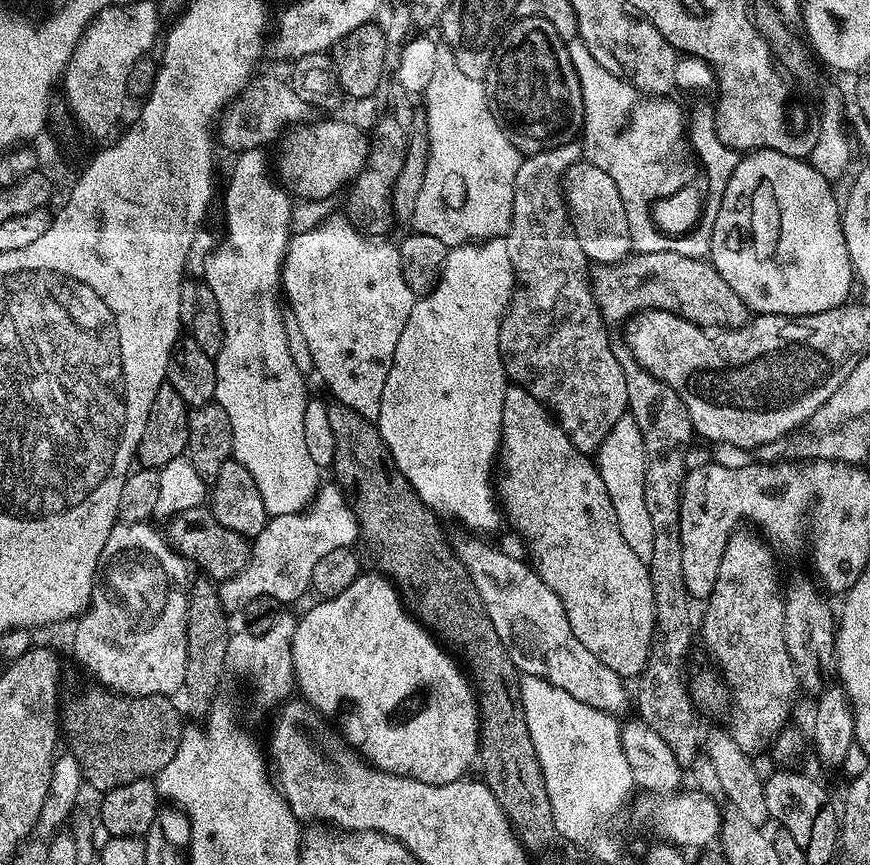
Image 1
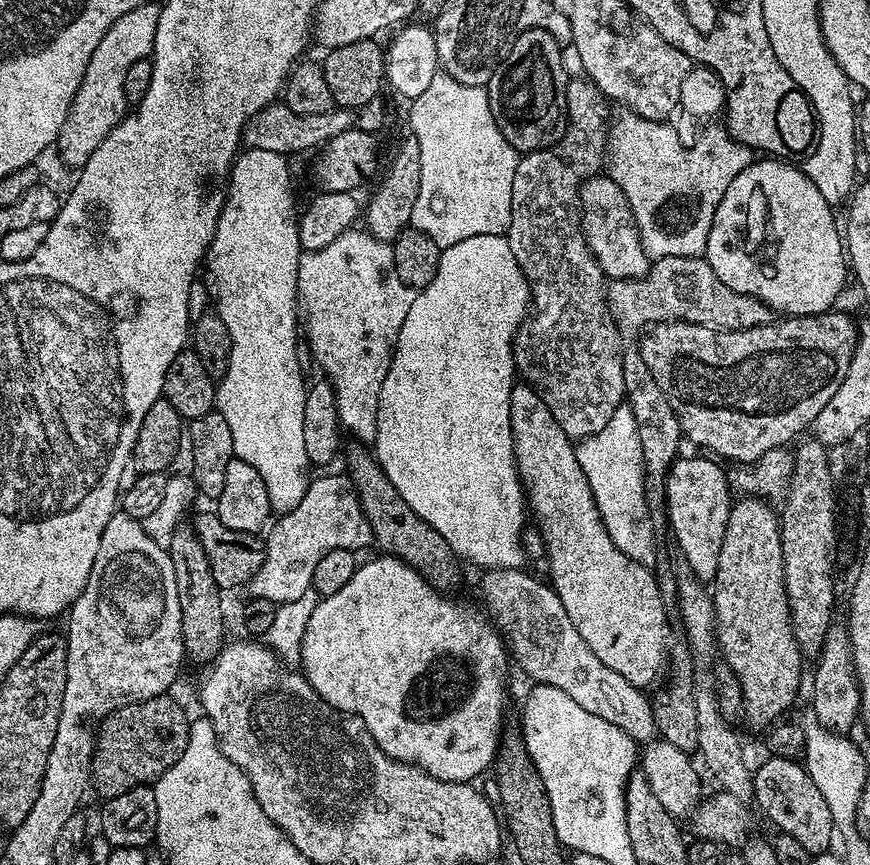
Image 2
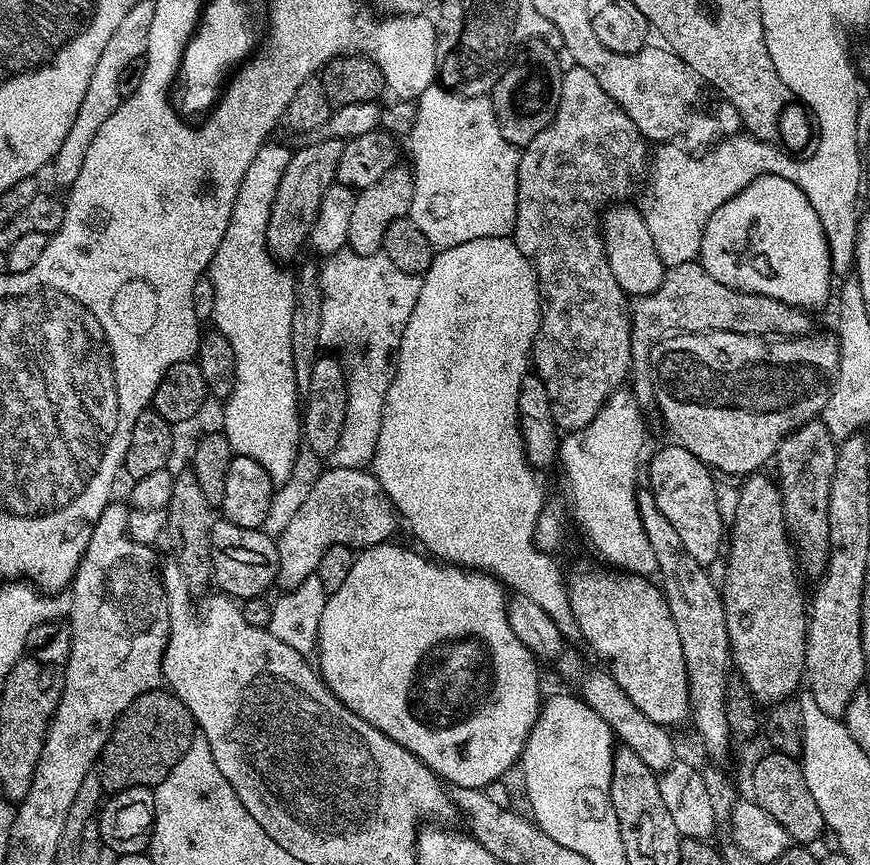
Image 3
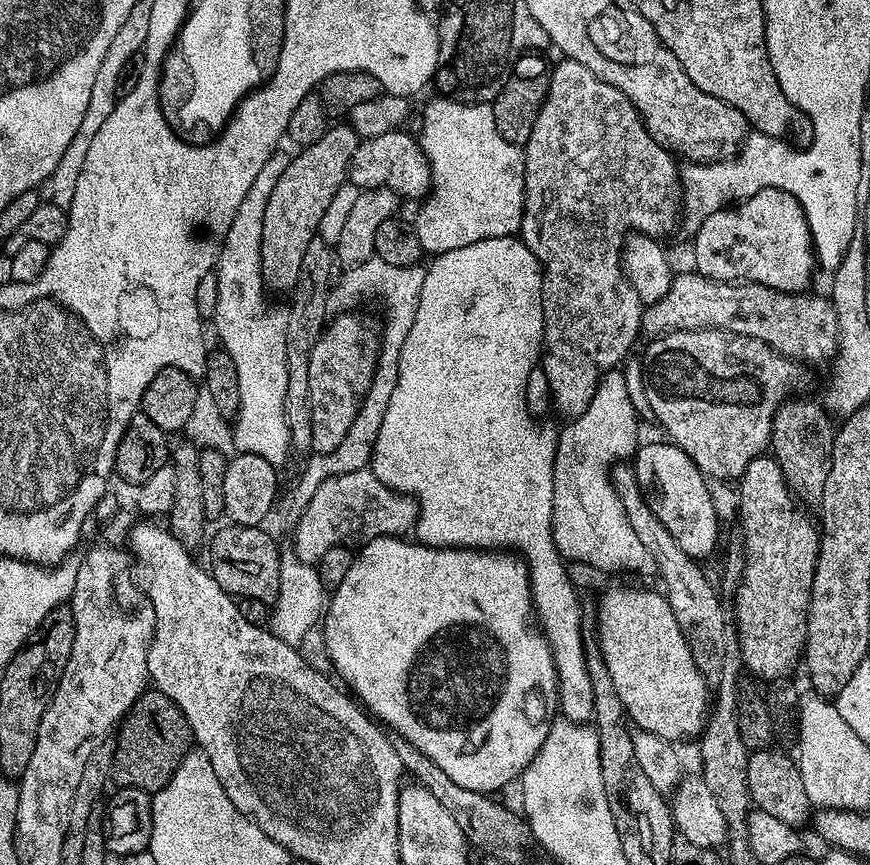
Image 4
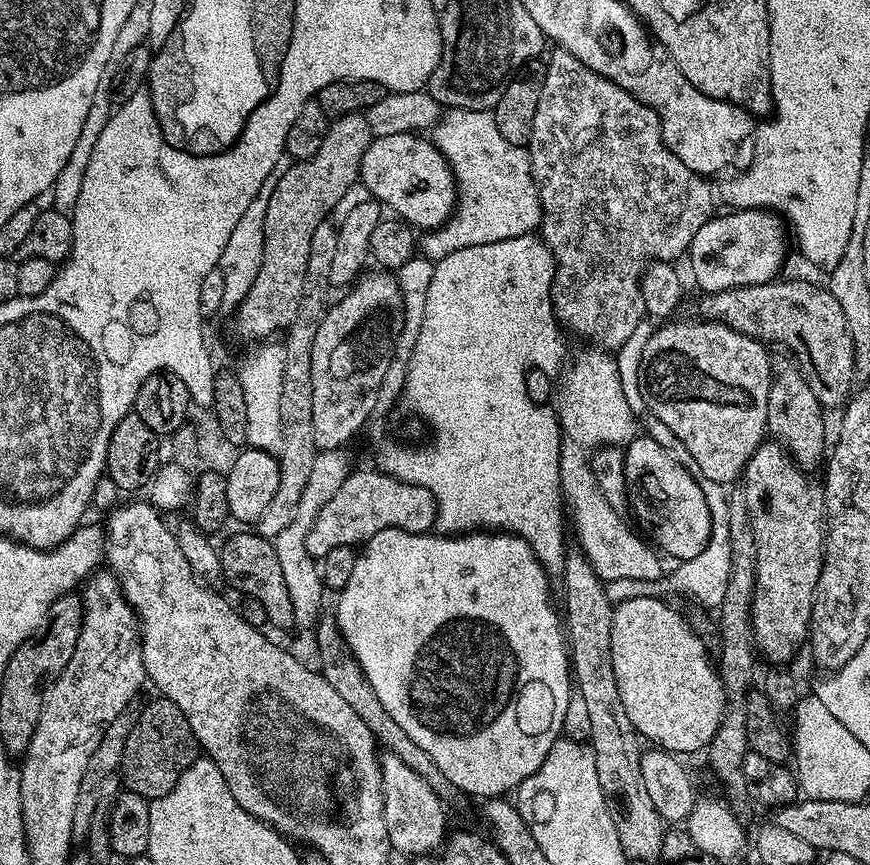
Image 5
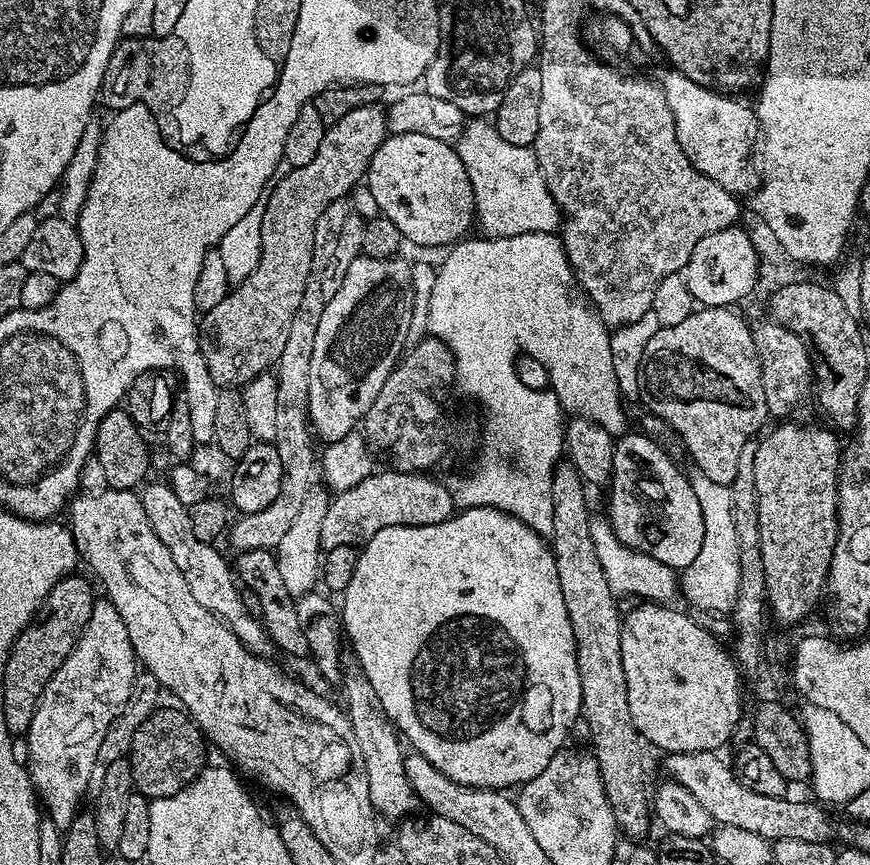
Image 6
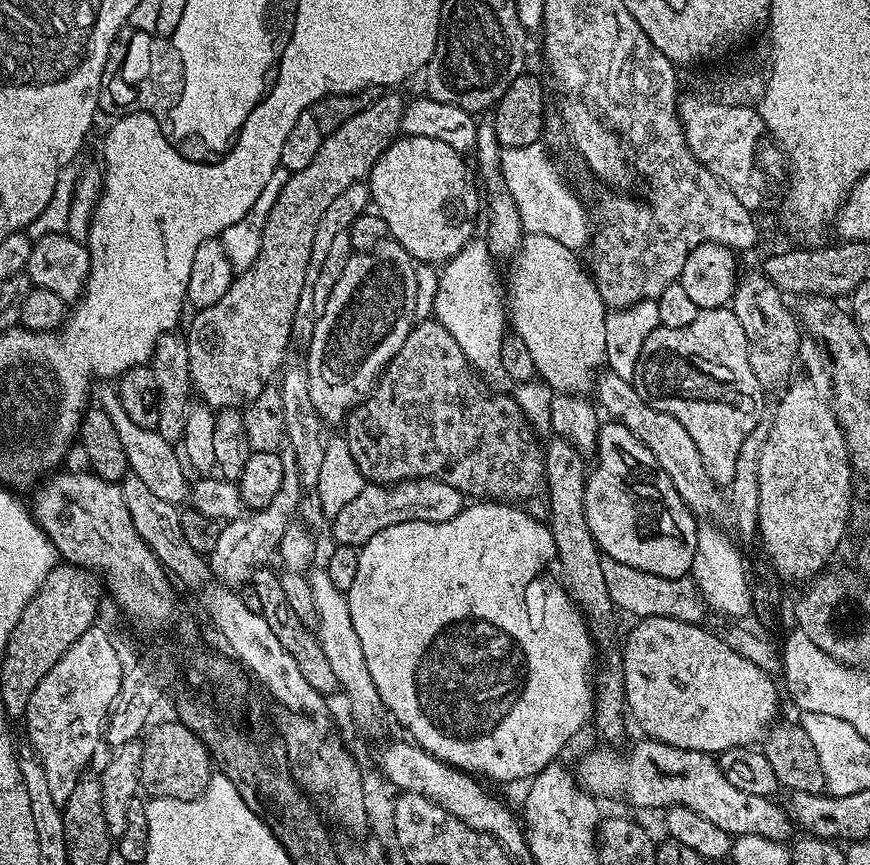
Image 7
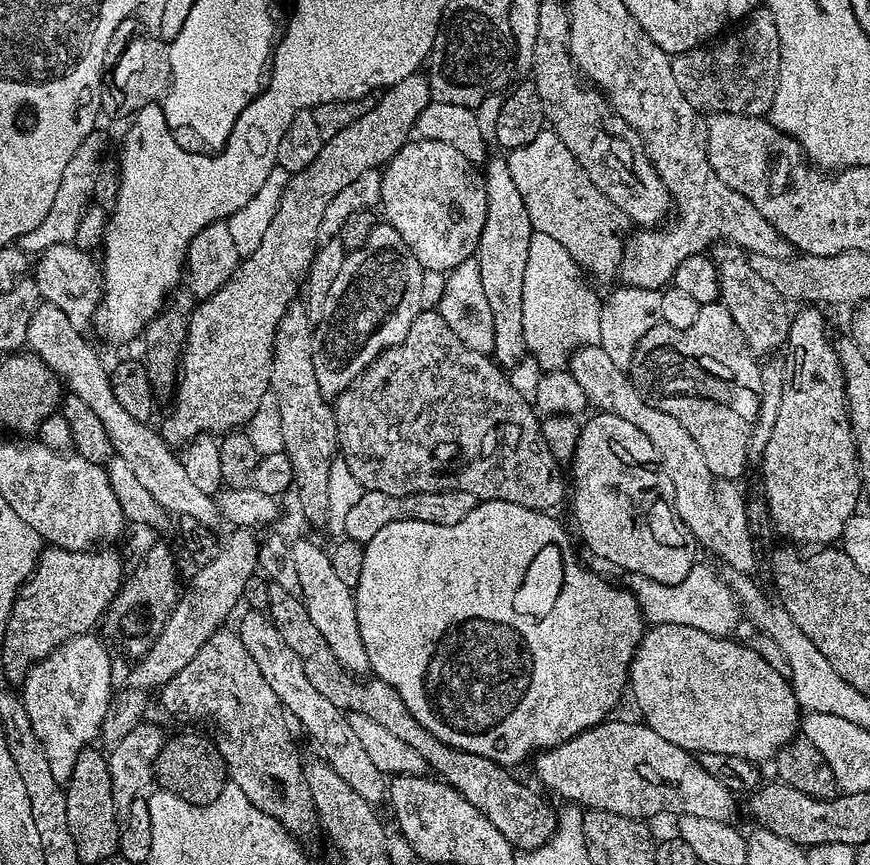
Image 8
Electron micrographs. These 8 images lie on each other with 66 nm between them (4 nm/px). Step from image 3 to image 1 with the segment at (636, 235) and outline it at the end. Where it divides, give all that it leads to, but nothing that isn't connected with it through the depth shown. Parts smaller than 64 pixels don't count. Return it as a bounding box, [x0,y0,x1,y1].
[564,162,633,265]

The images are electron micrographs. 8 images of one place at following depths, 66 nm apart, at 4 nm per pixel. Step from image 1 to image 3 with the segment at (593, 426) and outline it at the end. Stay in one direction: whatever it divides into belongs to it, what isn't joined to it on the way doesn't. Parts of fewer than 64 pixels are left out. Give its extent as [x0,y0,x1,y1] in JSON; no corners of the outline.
[514,66,647,433]

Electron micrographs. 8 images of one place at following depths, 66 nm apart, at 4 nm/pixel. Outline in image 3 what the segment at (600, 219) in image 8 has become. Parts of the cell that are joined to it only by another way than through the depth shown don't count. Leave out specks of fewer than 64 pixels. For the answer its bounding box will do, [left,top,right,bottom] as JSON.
[407,86,518,250]

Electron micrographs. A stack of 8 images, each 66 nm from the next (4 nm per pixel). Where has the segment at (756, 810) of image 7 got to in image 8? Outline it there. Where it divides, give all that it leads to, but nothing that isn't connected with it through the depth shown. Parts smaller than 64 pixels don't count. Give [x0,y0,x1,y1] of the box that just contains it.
[535,718,737,824]

